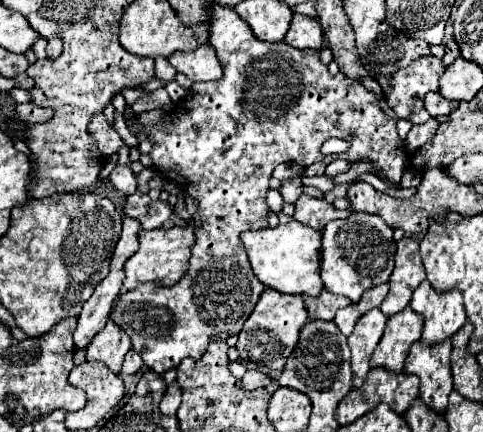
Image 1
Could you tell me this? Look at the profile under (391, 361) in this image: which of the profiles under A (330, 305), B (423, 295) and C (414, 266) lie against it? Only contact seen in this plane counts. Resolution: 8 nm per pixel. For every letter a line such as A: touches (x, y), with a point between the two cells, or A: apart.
A: apart
B: touches (423, 319)
C: touches (398, 312)

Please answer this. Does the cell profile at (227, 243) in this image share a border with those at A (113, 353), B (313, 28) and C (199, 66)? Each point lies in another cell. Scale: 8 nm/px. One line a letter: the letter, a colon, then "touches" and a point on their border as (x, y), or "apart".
A: touches (123, 331)
B: touches (299, 49)
C: touches (219, 63)

